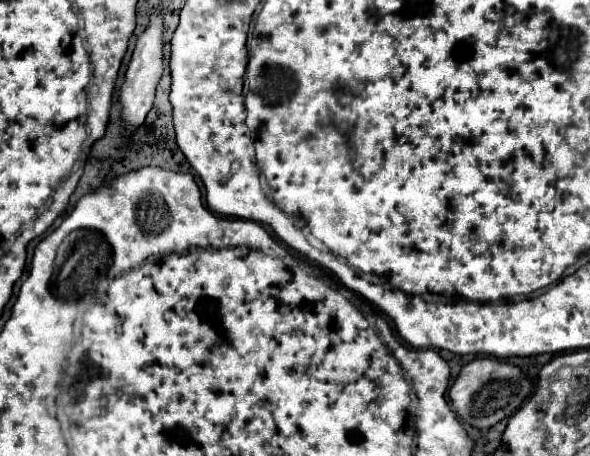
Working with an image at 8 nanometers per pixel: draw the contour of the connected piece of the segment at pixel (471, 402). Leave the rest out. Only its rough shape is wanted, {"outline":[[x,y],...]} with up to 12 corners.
{"outline":[[477,358],[449,388],[459,420],[483,430],[511,416],[531,380]]}

